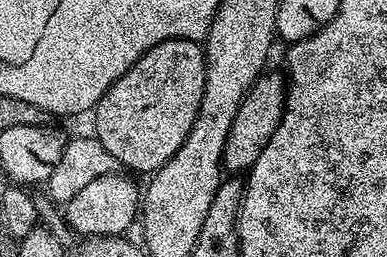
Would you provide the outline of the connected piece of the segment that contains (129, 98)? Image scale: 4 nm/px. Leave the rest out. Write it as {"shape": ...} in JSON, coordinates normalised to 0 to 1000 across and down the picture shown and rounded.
{"shape":[[[421,156],[408,179],[377,195],[243,424],[248,541],[274,568],[302,642],[320,638],[344,673],[406,669],[481,553],[491,490],[522,397],[522,350],[532,335],[527,191],[501,156]]]}

